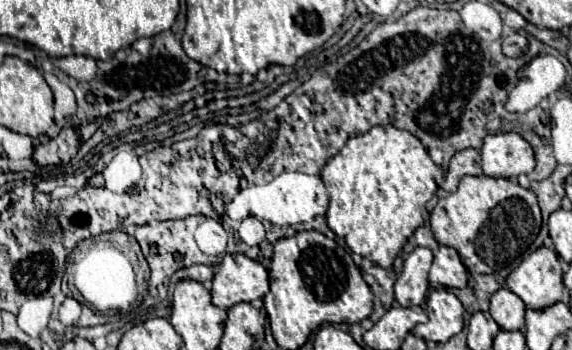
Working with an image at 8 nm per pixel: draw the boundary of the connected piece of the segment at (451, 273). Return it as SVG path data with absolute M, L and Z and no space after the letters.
M439 246L429 270L429 282L437 282L445 288L463 288L467 284L467 268L455 248Z

